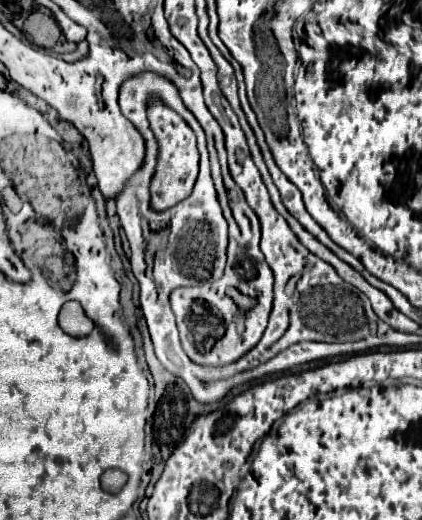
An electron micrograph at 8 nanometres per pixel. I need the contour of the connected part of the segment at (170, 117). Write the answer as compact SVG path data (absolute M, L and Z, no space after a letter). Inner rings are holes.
M150 100L150 128L158 142L158 164L154 170L154 182L150 186L150 200L154 210L168 210L174 204L182 202L190 196L190 186L198 176L198 152L196 152L196 136L190 132L190 126L178 116L164 100Z

